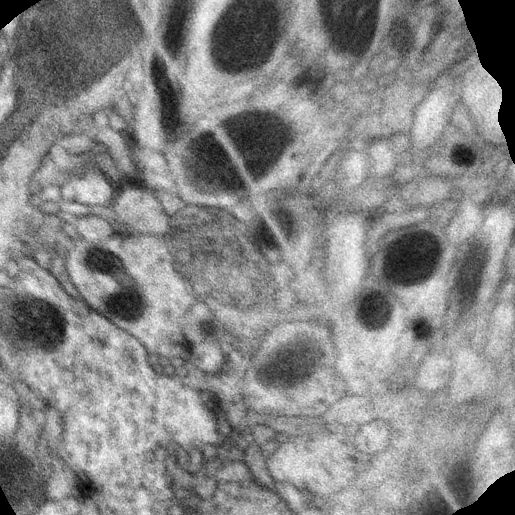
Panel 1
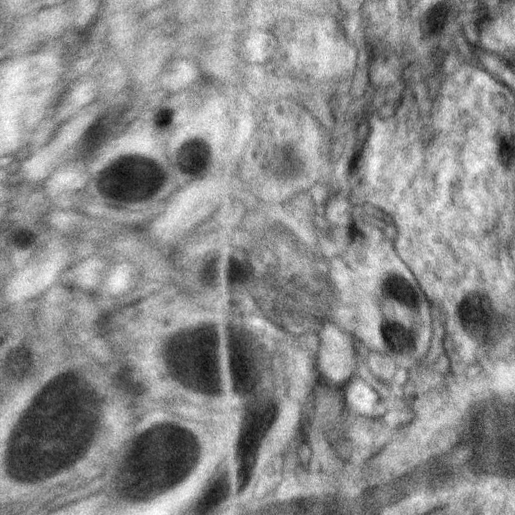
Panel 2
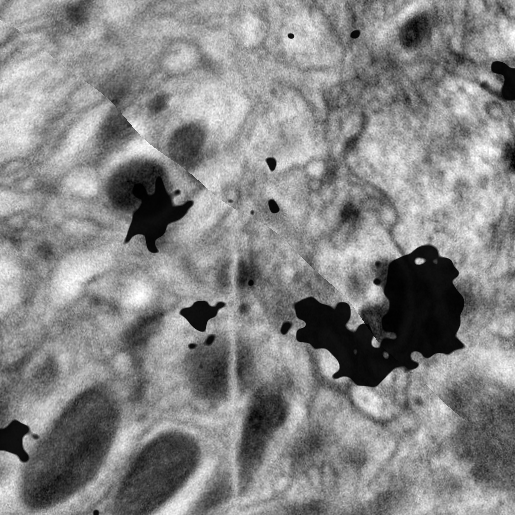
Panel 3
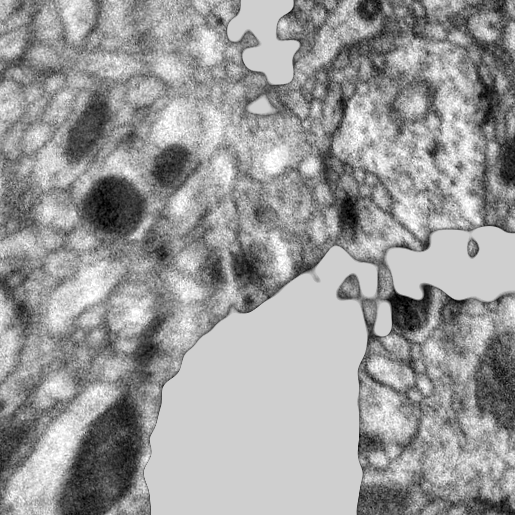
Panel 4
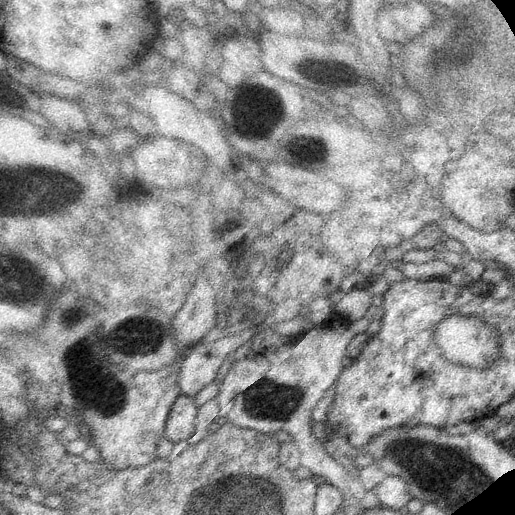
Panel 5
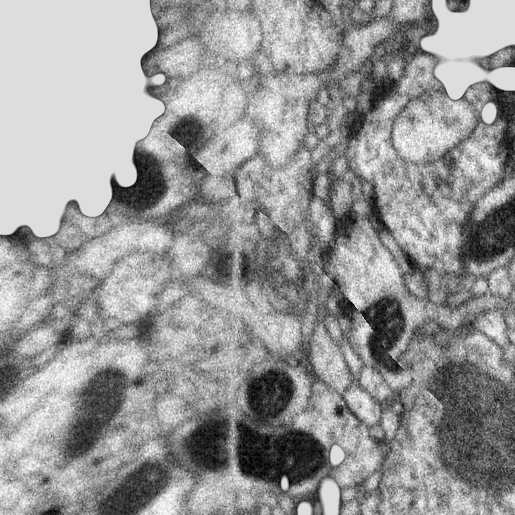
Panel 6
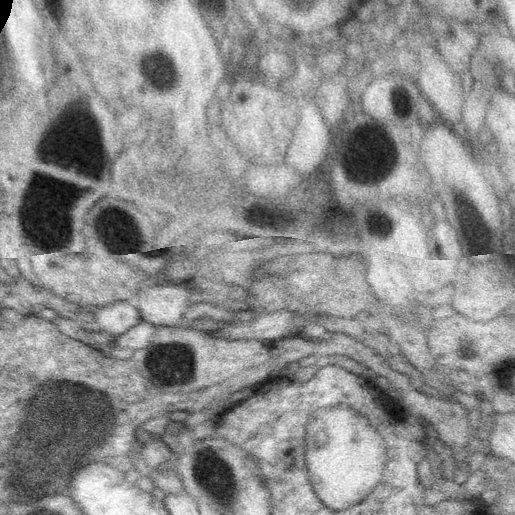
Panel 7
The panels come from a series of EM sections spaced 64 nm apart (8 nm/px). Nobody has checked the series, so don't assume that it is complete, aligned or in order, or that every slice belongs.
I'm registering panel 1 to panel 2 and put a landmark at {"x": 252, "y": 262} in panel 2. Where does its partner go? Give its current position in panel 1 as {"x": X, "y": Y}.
{"x": 260, "y": 256}

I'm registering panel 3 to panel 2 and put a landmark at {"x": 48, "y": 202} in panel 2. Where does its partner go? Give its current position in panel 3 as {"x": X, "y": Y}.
{"x": 63, "y": 211}

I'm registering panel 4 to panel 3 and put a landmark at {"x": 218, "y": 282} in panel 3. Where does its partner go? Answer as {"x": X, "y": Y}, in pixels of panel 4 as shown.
{"x": 214, "y": 279}

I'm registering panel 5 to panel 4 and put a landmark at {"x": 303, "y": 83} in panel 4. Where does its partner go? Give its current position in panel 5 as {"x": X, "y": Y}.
{"x": 452, "y": 240}

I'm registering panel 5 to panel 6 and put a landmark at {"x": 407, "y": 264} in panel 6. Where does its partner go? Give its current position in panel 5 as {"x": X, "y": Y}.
{"x": 332, "y": 390}

